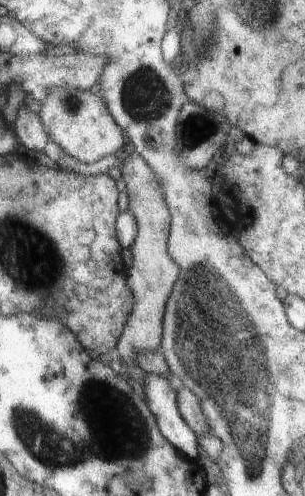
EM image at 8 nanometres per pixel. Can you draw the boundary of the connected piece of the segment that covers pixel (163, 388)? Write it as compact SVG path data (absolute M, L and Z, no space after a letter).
M147 374L141 391L155 416L161 435L184 457L198 459L198 439L181 417L177 383L161 374Z

